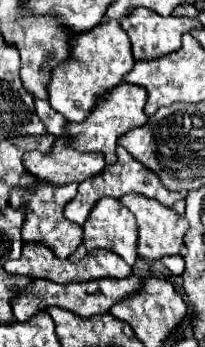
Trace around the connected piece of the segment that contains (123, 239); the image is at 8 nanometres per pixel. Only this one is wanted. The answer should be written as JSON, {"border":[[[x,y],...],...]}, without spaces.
{"border":[[[108,197],[100,199],[96,203],[96,209],[92,209],[92,213],[88,215],[88,221],[82,227],[84,227],[84,241],[76,247],[72,257],[68,257],[70,261],[78,261],[86,257],[86,253],[90,253],[92,249],[102,247],[102,249],[110,249],[118,253],[128,265],[134,265],[136,261],[136,219],[120,203],[120,199],[108,199]]]}

